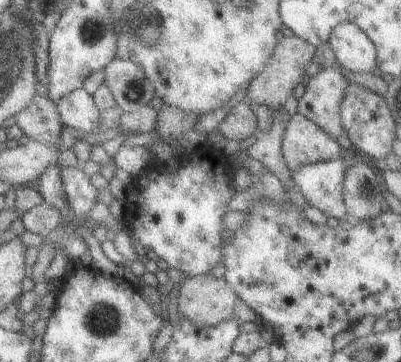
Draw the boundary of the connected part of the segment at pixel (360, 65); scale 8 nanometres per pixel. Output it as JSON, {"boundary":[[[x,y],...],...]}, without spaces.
{"boundary":[[[351,23],[337,24],[327,44],[335,63],[351,72],[371,73],[376,67],[372,42]]]}

